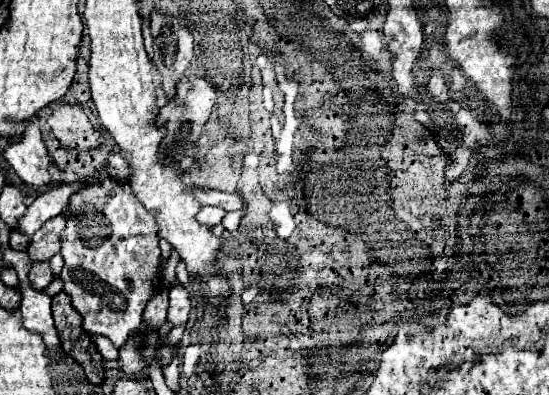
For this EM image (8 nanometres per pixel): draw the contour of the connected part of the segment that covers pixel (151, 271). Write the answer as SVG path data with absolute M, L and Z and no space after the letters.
M100 183L70 197L70 219L60 237L64 257L60 279L84 319L84 329L90 335L106 335L116 347L122 347L126 337L142 327L142 311L160 289L158 227L130 185Z

